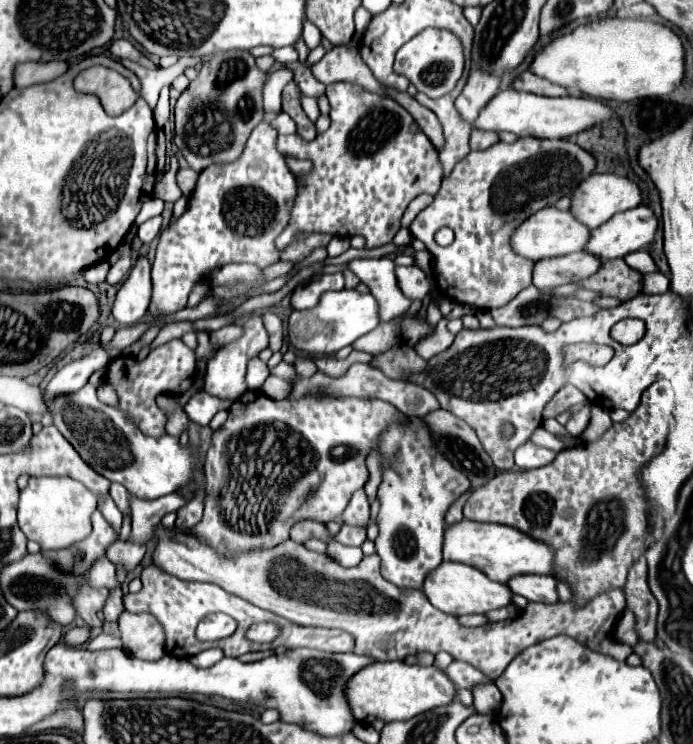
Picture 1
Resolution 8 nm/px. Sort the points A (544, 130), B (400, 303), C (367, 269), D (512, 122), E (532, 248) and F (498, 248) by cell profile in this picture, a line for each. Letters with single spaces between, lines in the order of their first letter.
A D
B C
E
F

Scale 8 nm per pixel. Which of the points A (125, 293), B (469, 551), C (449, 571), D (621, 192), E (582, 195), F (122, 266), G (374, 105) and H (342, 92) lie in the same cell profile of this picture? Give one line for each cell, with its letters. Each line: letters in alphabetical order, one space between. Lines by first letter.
A
B
C
D E
F
G H

